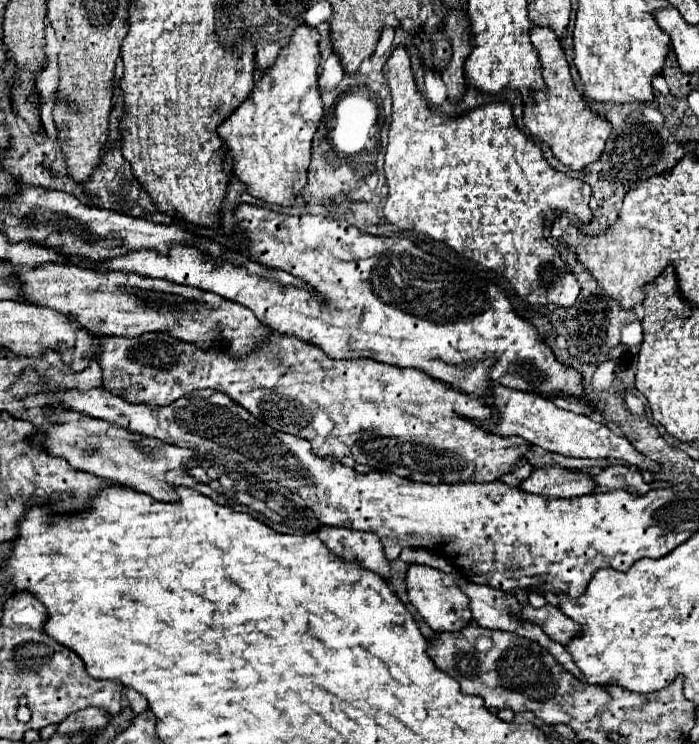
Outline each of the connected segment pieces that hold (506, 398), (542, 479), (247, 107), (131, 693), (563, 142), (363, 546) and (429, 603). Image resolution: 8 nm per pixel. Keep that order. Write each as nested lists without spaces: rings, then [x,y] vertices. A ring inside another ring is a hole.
[[[490,382],[488,390],[490,390],[490,394],[484,394],[482,400],[486,402],[486,406],[496,410],[498,420],[496,420],[496,424],[494,424],[494,418],[484,420],[482,428],[486,428],[486,430],[494,430],[500,436],[520,436],[534,446],[540,446],[544,450],[558,452],[564,456],[618,458],[618,460],[624,460],[632,466],[638,466],[638,468],[644,468],[650,472],[660,470],[660,464],[656,464],[654,460],[640,454],[624,436],[616,434],[614,430],[610,430],[608,426],[604,426],[600,422],[594,422],[588,416],[576,416],[574,412],[562,410],[562,408],[554,406],[548,398],[544,398],[536,392],[522,392],[522,390],[506,388],[506,386],[494,384],[494,382]]]
[[[548,466],[548,468],[536,468],[530,474],[530,478],[520,482],[520,488],[528,494],[574,498],[574,496],[594,492],[596,484],[590,480],[588,474],[566,470],[562,466]]]
[[[298,26],[274,62],[258,80],[248,100],[244,100],[218,126],[224,142],[226,164],[232,176],[244,182],[246,192],[280,206],[292,206],[298,192],[306,186],[312,136],[322,120],[322,100],[318,92],[318,32]]]
[[[128,690],[128,692],[126,692],[126,700],[128,700],[130,710],[132,710],[134,714],[142,714],[142,712],[148,710],[148,700],[146,700],[142,694],[138,694],[136,690]]]
[[[534,26],[530,38],[532,38],[536,52],[538,52],[540,64],[542,64],[542,76],[544,76],[546,92],[534,92],[526,100],[526,104],[524,104],[526,130],[536,140],[548,144],[552,154],[570,172],[578,172],[602,156],[604,144],[610,136],[612,126],[608,120],[602,120],[598,114],[594,114],[588,108],[588,102],[584,102],[580,92],[574,88],[564,50],[562,50],[558,38],[554,36],[554,32],[550,28],[536,28]]]
[[[320,524],[316,534],[338,556],[344,556],[346,560],[360,560],[364,568],[378,572],[386,580],[390,578],[388,560],[378,534],[352,528],[328,528],[326,524]]]
[[[410,564],[408,566],[406,588],[408,588],[410,604],[418,610],[418,614],[428,622],[428,626],[434,632],[456,632],[456,630],[462,630],[472,618],[468,600],[458,588],[458,580],[462,580],[462,574],[458,570],[442,572],[438,568],[422,566],[422,564]]]

